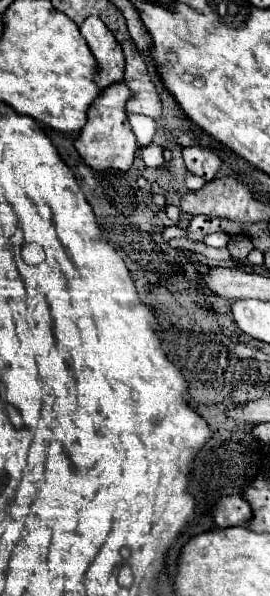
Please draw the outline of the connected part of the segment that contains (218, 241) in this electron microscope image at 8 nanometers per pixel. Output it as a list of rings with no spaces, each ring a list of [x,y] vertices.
[[[211,233],[211,235],[205,235],[203,239],[203,243],[209,247],[225,247],[227,241],[229,241],[227,233]]]

